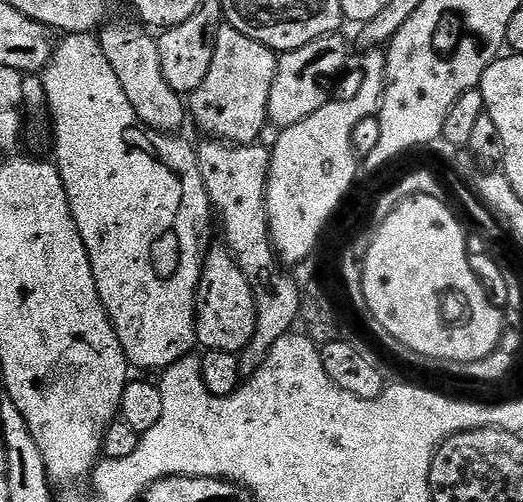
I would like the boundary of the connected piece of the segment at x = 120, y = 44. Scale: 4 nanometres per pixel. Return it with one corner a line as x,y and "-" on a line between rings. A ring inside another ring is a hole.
139,22
111,23
104,23
98,29
97,39
109,66
113,66
113,74
117,74
117,82
121,82
121,90
125,90
125,98
129,98
129,106
137,110
137,118
141,118
141,122
152,131
178,133
183,119
188,119
189,108
184,97
174,92
169,82
165,82
165,74
161,74
161,56
156,37
151,37
152,33

